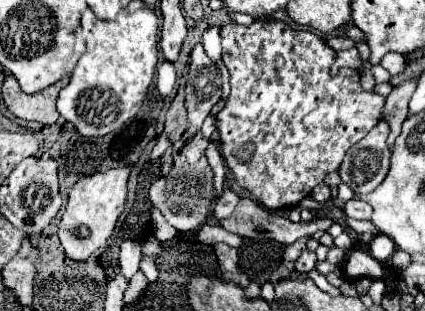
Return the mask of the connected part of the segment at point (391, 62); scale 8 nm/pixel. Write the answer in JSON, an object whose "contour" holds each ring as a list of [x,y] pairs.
{"contour":[[[386,54],[384,58],[382,58],[382,62],[380,62],[386,70],[388,70],[388,74],[390,76],[396,76],[396,74],[402,74],[404,72],[404,66],[406,66],[406,58],[402,58],[400,54]]]}

